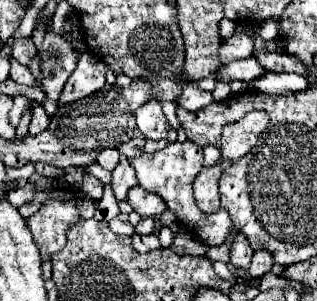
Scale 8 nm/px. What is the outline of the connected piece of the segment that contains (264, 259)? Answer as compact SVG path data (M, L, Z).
M259 250L251 258L251 264L249 264L247 274L251 278L261 278L263 274L267 274L271 270L271 266L273 266L273 256L269 252L265 252L265 250Z

